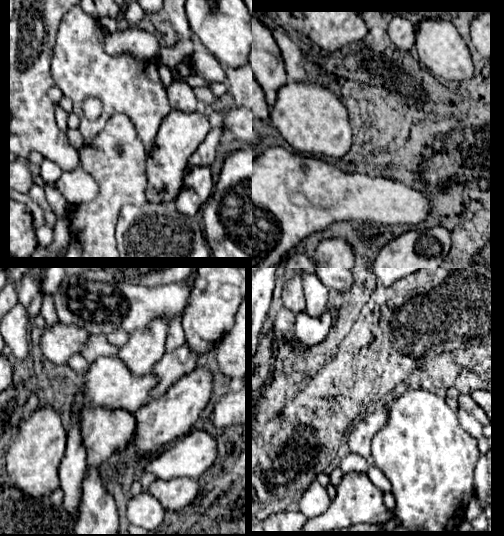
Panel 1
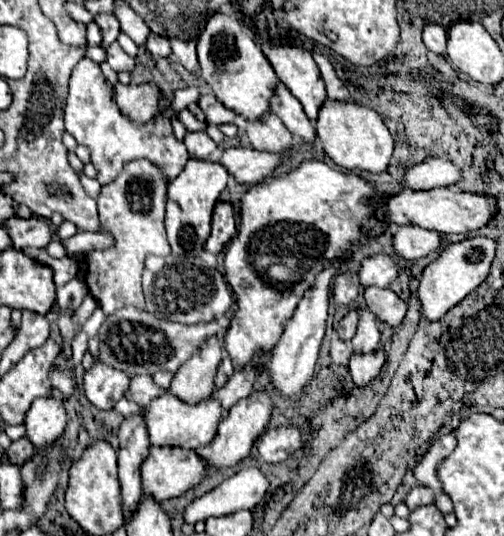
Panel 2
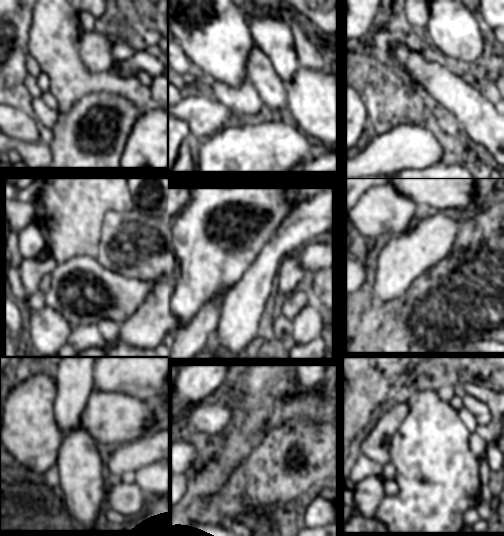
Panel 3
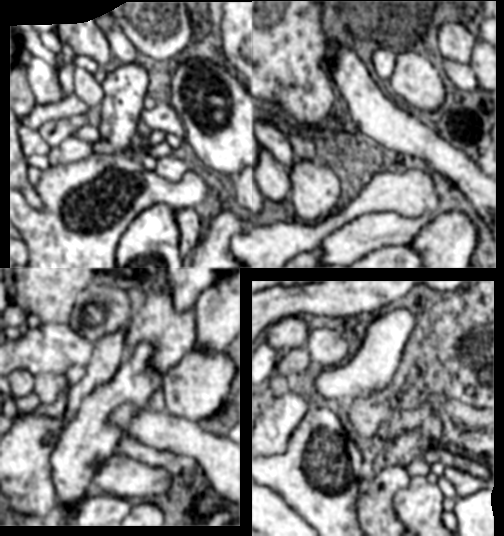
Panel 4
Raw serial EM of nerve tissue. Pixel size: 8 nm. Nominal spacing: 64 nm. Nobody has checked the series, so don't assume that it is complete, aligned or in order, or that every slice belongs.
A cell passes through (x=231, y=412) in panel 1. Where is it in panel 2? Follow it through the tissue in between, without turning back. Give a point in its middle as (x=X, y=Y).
(x=277, y=445)

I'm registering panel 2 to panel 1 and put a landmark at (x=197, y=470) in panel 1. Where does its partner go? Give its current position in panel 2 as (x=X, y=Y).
(x=254, y=504)

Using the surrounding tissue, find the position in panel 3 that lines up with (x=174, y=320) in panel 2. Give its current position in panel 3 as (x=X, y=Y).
(x=130, y=272)

